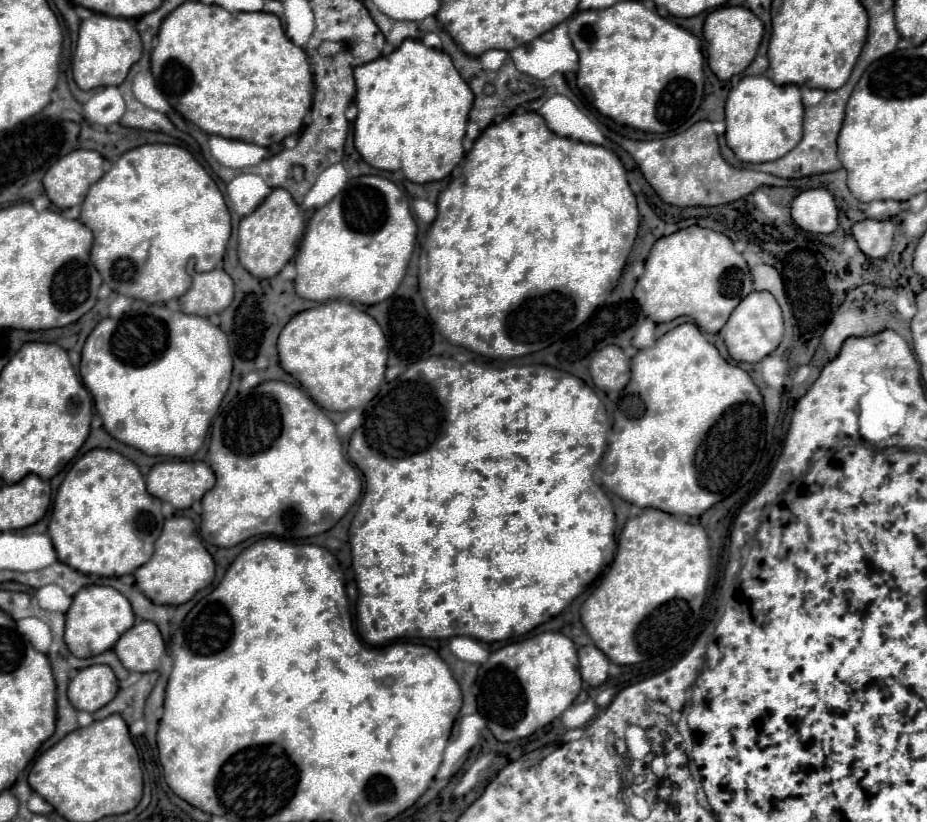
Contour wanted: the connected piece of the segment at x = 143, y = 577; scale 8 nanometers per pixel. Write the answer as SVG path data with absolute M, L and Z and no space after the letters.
M171 517L163 525L163 533L155 543L153 557L141 565L135 573L137 587L159 605L187 603L199 589L205 589L215 579L215 563L209 551L203 547L195 523L189 517Z

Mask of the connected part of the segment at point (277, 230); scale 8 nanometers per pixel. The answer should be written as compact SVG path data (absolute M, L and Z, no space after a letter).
M273 189L271 195L239 223L239 261L255 277L275 277L283 265L295 255L305 231L305 219L299 213L293 197L285 189Z

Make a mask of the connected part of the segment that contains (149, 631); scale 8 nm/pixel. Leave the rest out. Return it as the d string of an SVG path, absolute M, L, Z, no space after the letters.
M139 621L121 635L113 651L127 671L149 673L159 669L161 657L165 655L165 643L153 621Z

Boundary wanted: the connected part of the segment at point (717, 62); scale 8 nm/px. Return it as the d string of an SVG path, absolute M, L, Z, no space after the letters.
M719 7L707 15L703 33L705 33L705 41L709 43L707 63L711 71L721 81L729 81L733 75L739 75L749 67L749 63L753 61L759 49L765 29L763 29L763 23L745 7Z

